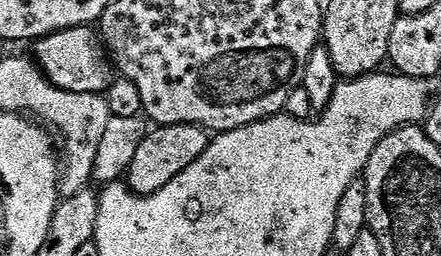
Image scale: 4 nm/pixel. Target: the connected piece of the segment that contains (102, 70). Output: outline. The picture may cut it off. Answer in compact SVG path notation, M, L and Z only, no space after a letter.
M84 26L81 28L66 28L61 32L55 32L52 36L44 36L42 40L34 45L34 59L37 61L43 73L53 86L57 86L66 92L73 94L97 96L106 93L107 87L113 79L113 65L110 56L107 55L106 47L101 39L100 33L94 27Z

